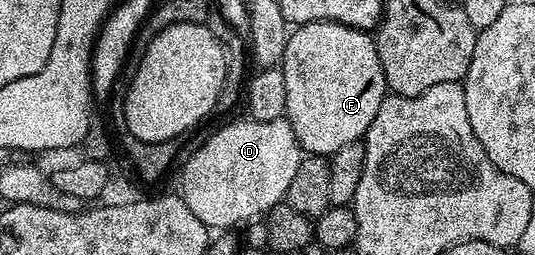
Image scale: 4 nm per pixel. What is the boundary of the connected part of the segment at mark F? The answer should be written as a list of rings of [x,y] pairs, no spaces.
[[[314,21],[297,25],[290,33],[288,44],[285,45],[284,56],[282,57],[282,75],[285,80],[285,118],[292,130],[296,133],[297,142],[302,146],[303,151],[312,156],[329,157],[333,156],[340,148],[346,147],[352,142],[363,139],[368,128],[375,119],[376,112],[379,111],[380,104],[387,95],[388,89],[386,85],[383,67],[379,60],[376,42],[371,33],[365,30],[354,29],[352,26],[342,25],[334,21]]]

